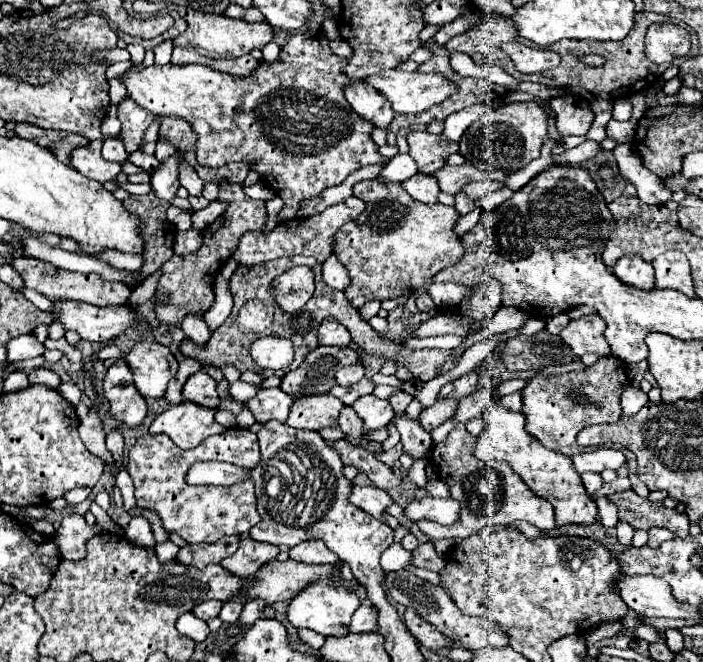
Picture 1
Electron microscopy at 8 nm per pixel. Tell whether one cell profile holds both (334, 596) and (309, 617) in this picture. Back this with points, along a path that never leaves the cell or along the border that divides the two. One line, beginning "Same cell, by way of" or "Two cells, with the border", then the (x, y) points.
Same cell, by way of (333, 608)

